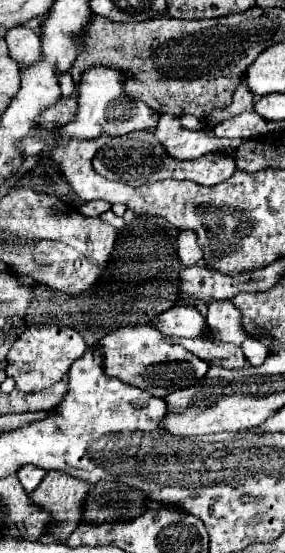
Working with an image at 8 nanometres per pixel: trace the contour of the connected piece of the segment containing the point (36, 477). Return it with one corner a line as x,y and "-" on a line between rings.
22,466
20,470
18,470
18,478
20,478
20,484
22,484
22,488
30,494
30,492
34,492
36,490
36,486
42,482
42,478
44,478
44,470
42,468
38,468
38,466

